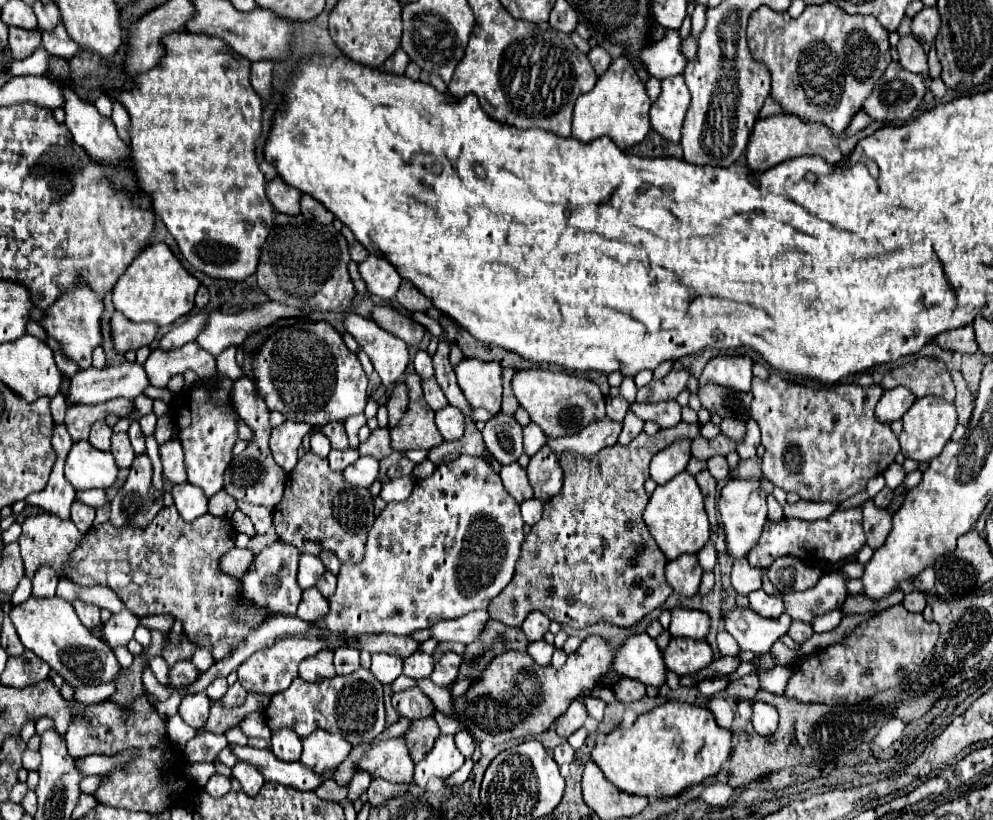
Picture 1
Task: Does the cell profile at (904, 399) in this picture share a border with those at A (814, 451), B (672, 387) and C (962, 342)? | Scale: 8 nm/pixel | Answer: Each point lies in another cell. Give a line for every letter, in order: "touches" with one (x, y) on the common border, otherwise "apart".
A: touches (874, 411)
B: apart
C: apart

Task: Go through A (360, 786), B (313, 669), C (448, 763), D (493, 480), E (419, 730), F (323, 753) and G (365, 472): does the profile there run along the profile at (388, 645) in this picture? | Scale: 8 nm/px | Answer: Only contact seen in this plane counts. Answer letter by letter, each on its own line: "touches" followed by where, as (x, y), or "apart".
A: apart
B: apart
C: apart
D: touches (390, 633)
E: apart
F: apart
G: apart

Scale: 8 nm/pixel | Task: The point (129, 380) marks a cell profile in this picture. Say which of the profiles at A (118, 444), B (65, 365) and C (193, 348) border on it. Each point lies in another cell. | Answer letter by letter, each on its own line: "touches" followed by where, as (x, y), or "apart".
A: apart
B: touches (75, 373)
C: touches (146, 374)

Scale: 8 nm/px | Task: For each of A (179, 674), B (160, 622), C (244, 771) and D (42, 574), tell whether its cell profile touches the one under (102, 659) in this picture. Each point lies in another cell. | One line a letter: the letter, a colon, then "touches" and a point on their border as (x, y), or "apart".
A: apart
B: apart
C: apart
D: touches (42, 596)

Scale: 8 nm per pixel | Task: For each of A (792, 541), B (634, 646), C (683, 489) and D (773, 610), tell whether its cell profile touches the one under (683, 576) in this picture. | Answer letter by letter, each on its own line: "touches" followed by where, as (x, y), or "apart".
A: apart
B: apart
C: touches (680, 555)
D: apart

